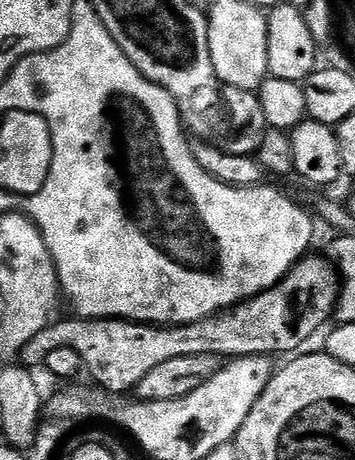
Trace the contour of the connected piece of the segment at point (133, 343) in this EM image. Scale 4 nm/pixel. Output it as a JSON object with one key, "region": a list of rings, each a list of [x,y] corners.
{"region":[[[309,254],[303,256],[270,290],[233,308],[189,324],[139,324],[136,320],[111,320],[69,315],[69,320],[53,319],[26,346],[18,357],[29,370],[39,369],[54,350],[74,350],[84,363],[84,372],[97,380],[109,394],[131,393],[153,369],[174,358],[210,355],[217,358],[294,354],[326,322],[335,309],[339,295],[338,269],[331,259]]]}

